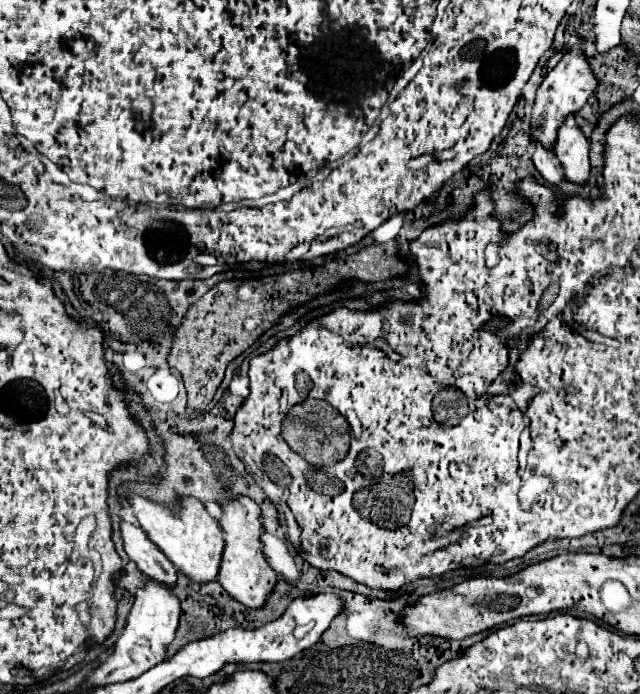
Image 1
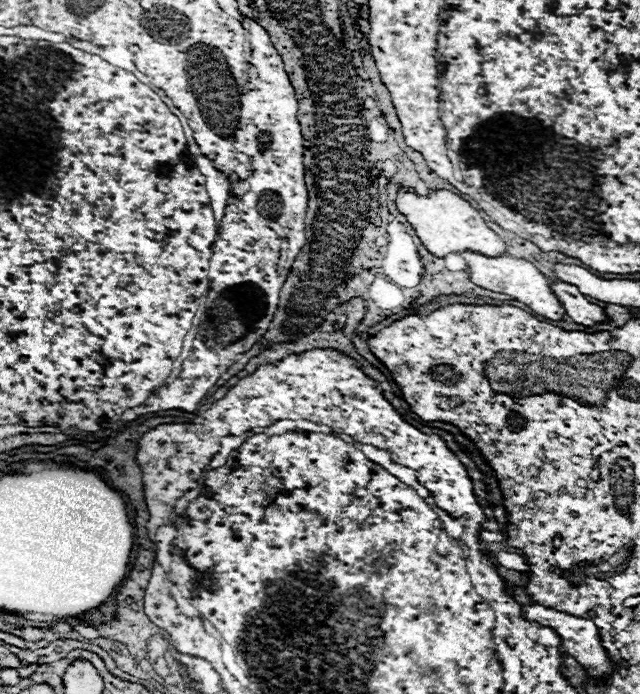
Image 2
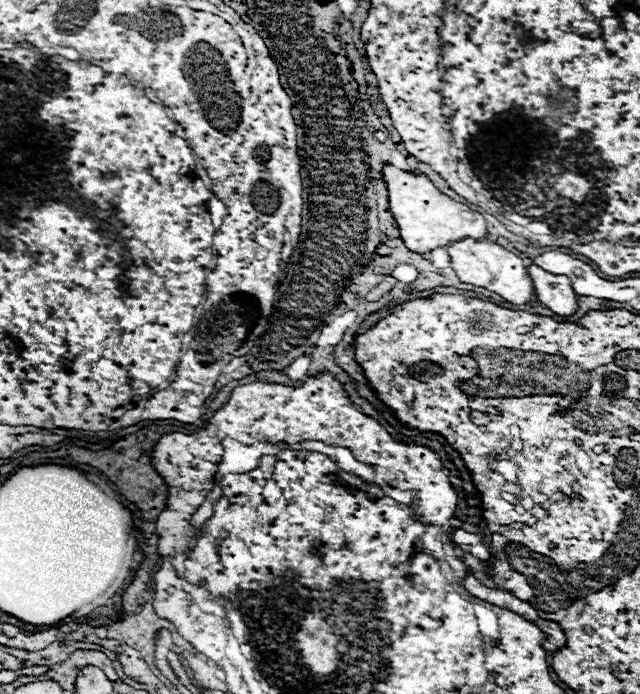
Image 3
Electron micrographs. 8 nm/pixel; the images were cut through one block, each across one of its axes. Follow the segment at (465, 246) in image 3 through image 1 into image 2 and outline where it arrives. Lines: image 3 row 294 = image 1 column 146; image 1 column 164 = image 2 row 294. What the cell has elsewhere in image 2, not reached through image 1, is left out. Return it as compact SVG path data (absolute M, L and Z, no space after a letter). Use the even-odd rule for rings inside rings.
M462 252L462 258L468 262L470 268L470 278L474 284L484 286L486 290L492 292L500 292L500 294L508 294L514 300L524 302L526 306L530 306L536 314L546 316L550 320L562 320L566 316L566 310L562 306L562 302L556 298L556 294L550 288L548 278L528 260L522 258L514 258L514 256L496 256L496 258L488 258L476 252Z

